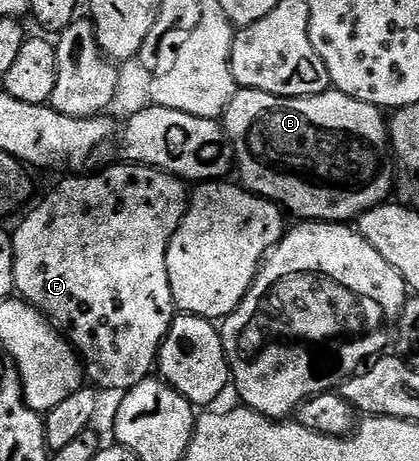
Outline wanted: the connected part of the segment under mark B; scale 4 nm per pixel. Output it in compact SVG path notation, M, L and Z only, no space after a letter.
M241 88L224 112L223 125L233 146L236 173L241 173L240 185L246 190L277 203L297 220L349 224L371 208L390 201L389 193L395 190L389 122L381 114L382 107L355 100L336 88L310 98L280 98Z

